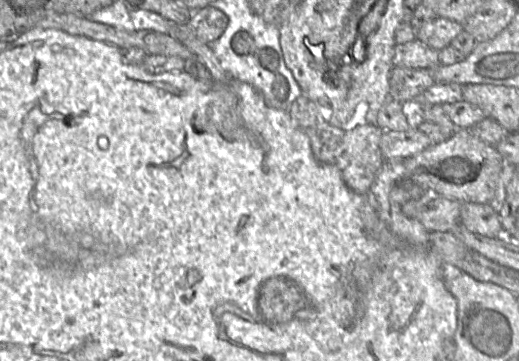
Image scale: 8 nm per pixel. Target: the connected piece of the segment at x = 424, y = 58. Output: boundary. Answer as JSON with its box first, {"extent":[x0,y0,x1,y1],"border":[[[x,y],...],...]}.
{"extent":[393,39,439,68],"border":[[[414,39],[404,44],[397,44],[393,56],[393,66],[406,68],[430,68],[439,64],[439,51]]]}

